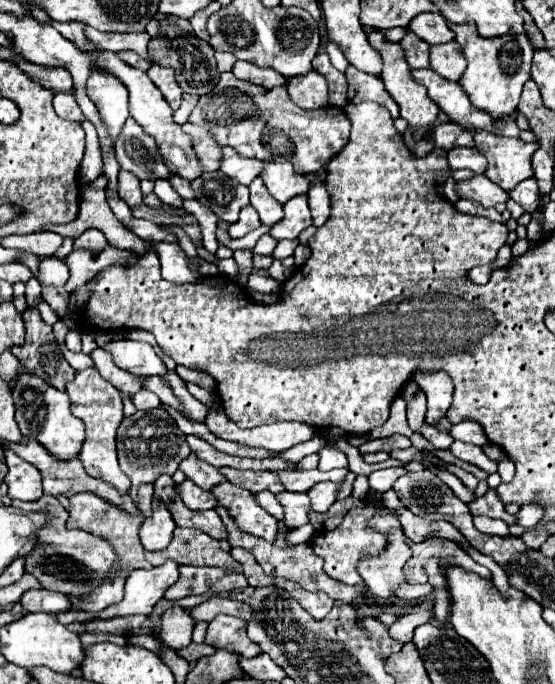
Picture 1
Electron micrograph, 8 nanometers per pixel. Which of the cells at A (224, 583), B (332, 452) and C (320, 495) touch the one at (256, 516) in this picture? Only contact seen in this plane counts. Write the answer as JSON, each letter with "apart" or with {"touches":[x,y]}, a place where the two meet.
{"A":"apart","B":"apart","C":"apart"}

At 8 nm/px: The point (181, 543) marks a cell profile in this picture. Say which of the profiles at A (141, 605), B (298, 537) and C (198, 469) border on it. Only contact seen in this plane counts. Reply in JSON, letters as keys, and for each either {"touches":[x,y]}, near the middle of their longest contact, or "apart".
{"A":{"touches":[165,562]},"B":"apart","C":"apart"}

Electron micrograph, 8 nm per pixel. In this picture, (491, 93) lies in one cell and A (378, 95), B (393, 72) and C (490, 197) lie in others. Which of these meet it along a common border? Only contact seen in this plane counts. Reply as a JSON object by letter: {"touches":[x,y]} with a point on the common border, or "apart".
{"A":"apart","B":"apart","C":"apart"}

